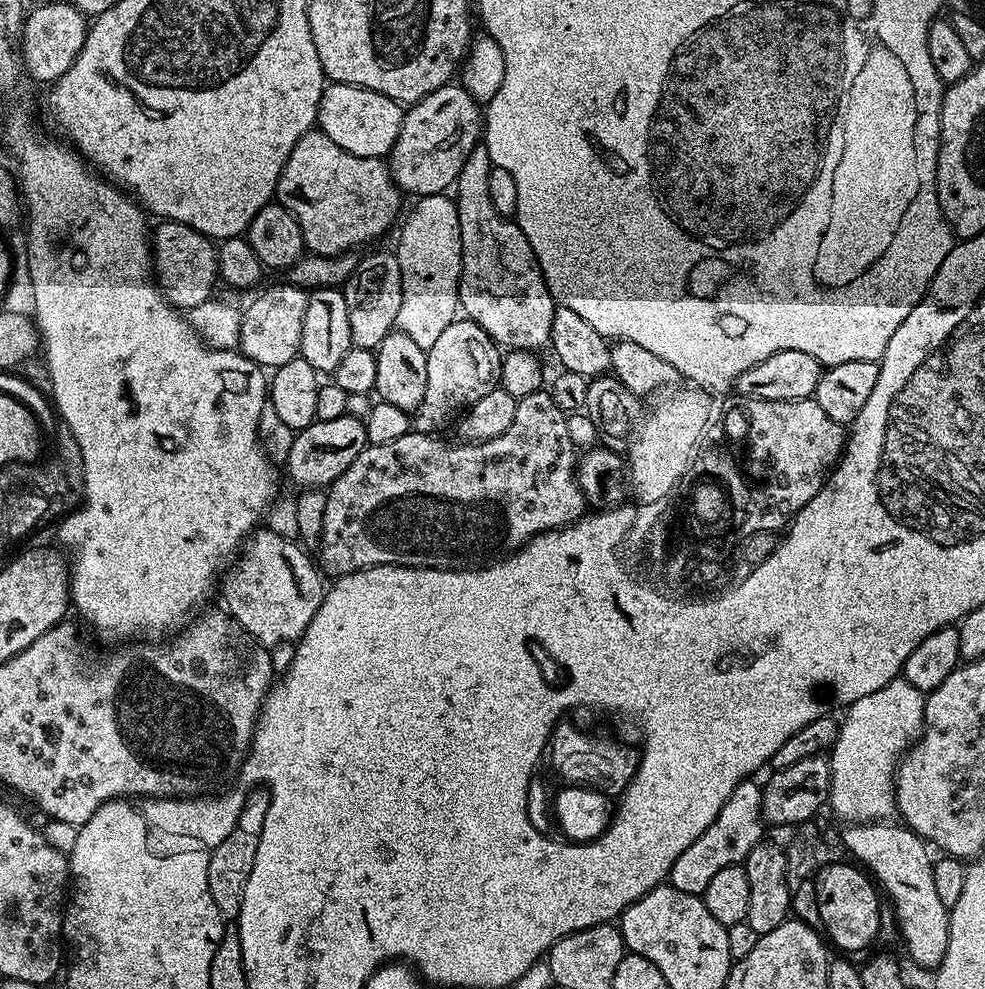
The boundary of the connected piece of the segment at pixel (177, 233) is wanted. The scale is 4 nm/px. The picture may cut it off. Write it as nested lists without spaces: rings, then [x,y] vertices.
[[[160,222],[150,236],[154,272],[168,301],[174,308],[190,310],[202,306],[202,302],[213,299],[212,287],[218,284],[216,270],[217,245],[209,237],[188,224]]]

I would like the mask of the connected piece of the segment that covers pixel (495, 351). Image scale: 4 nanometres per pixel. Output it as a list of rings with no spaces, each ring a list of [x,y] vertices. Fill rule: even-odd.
[[[458,318],[450,326],[446,326],[445,332],[434,341],[434,346],[426,349],[428,361],[426,362],[426,398],[422,398],[420,407],[411,417],[411,427],[417,432],[429,434],[439,433],[439,428],[444,428],[448,423],[455,421],[457,417],[468,409],[471,404],[478,402],[478,398],[490,394],[492,387],[500,378],[500,357],[502,349],[493,342],[490,334],[482,330],[474,321],[467,318]]]

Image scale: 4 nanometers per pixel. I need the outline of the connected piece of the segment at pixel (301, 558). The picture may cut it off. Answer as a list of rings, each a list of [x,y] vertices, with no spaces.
[[[260,526],[244,541],[234,563],[223,573],[223,607],[269,650],[275,649],[275,644],[299,641],[324,601],[325,577],[313,557],[311,560],[307,555],[311,556],[296,540],[287,540]]]

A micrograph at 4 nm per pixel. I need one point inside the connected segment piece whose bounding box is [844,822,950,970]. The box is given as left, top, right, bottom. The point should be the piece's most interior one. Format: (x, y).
(898, 857)

